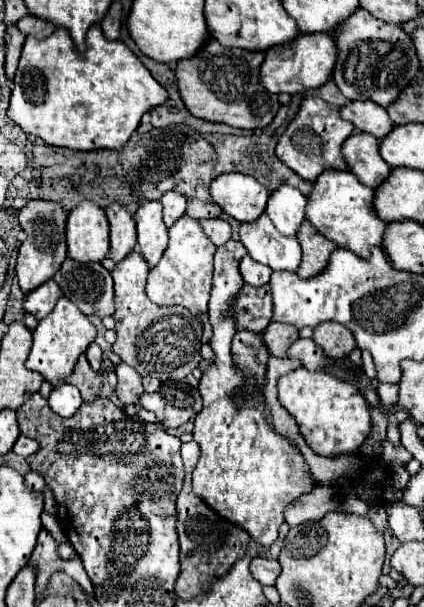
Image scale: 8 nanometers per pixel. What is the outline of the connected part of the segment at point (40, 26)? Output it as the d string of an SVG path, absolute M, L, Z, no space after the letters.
M24 16L16 26L20 26L20 30L26 34L26 36L34 36L34 38L48 38L56 28L48 22L42 22L34 16Z

